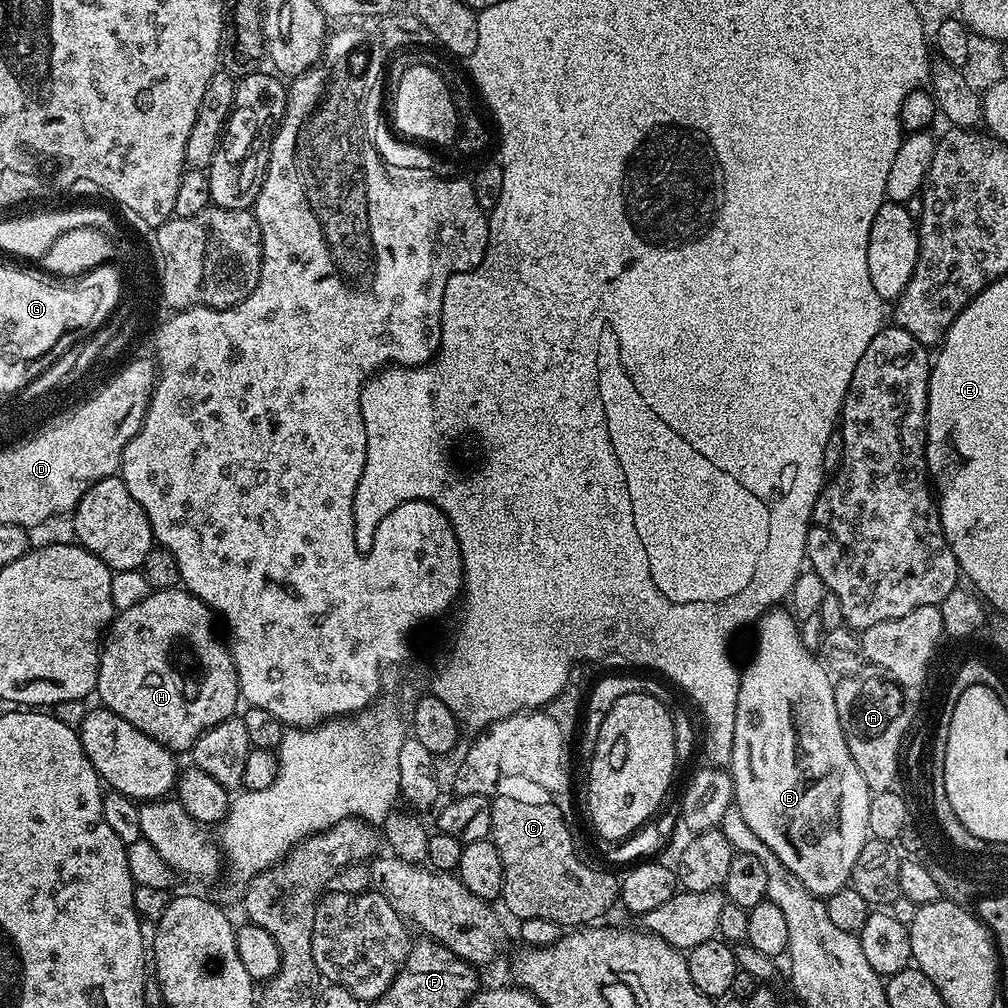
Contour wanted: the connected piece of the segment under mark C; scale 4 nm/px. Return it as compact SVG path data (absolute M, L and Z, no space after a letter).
M500 794L492 800L490 822L492 831L490 839L498 850L498 858L502 858L502 874L504 875L504 890L502 904L508 907L508 912L516 916L517 921L526 918L546 918L561 926L588 926L599 916L604 916L620 899L620 880L600 868L591 868L582 857L576 853L576 844L572 841L572 832L568 829L569 817L558 810L550 802L535 804L532 800L515 800L512 796Z

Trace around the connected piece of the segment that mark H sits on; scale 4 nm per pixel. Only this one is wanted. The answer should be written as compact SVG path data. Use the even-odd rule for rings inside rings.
M177 586L175 588L162 588L149 591L148 596L142 598L142 602L138 602L138 606L130 606L130 610L119 613L111 621L110 627L103 637L100 650L100 669L98 670L95 690L95 695L97 697L100 696L99 703L103 707L109 708L114 714L126 718L126 722L130 722L130 726L142 730L142 734L154 738L154 742L166 746L173 754L181 754L180 752L187 753L196 745L198 738L202 734L206 734L206 730L218 726L218 722L229 720L231 716L237 715L238 708L236 709L236 703L239 705L242 700L240 683L236 677L236 661L232 659L231 647L227 643L224 645L223 638L216 633L215 623L217 624L217 621L214 619L212 609L183 587Z

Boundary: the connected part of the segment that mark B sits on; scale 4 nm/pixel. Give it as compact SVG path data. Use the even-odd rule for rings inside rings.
M787 607L769 608L759 620L755 621L756 649L752 652L752 661L743 665L738 688L738 718L734 720L734 750L730 771L732 785L736 791L734 808L746 818L746 826L762 838L762 842L776 855L778 862L790 870L816 896L829 898L835 892L849 887L854 870L854 862L858 862L858 854L862 854L862 846L867 844L870 837L868 823L870 822L870 802L873 793L866 786L866 778L862 778L862 770L858 770L858 762L850 754L850 746L846 746L846 738L842 734L842 726L838 722L838 706L834 706L834 680L827 667L818 659L817 653L804 645L800 637L797 621Z

